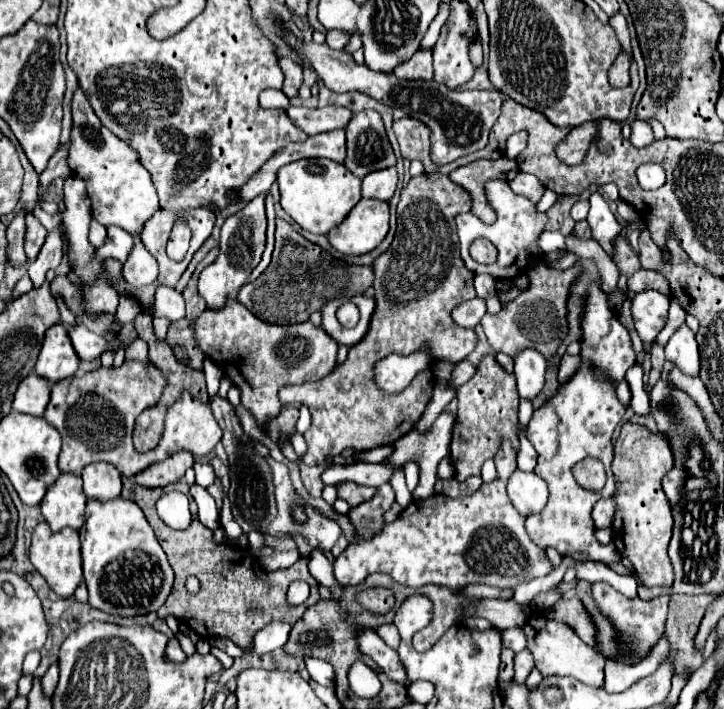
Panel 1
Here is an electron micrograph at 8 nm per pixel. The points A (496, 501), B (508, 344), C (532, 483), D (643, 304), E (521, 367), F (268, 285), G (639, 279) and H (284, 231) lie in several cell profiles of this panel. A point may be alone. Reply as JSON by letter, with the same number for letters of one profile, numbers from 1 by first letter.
{"A":1,"B":2,"C":3,"D":4,"E":5,"F":6,"G":7,"H":6}

